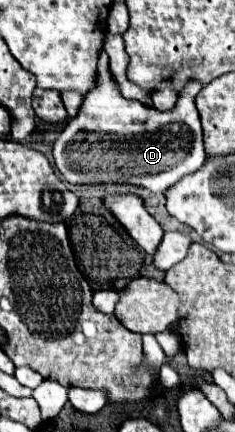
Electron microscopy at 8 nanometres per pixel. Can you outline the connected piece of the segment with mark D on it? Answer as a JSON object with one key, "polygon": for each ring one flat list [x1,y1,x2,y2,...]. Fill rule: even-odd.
{"polygon":[[99,50,97,90,89,92,81,112,71,118,53,144,55,166,71,184,133,184,151,192,165,192,183,176,197,172,205,162,201,122,195,108,195,96,201,84,189,84,185,96,169,112,129,100,113,80,107,54]]}

